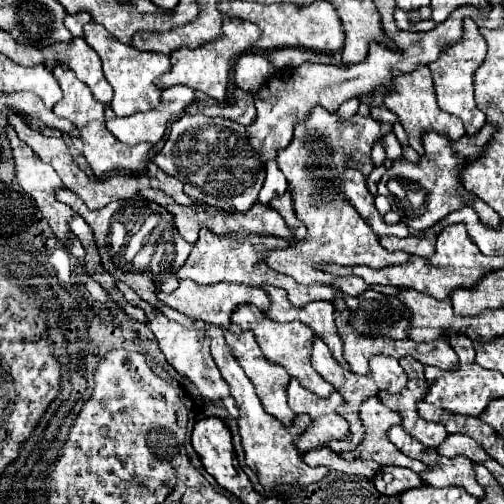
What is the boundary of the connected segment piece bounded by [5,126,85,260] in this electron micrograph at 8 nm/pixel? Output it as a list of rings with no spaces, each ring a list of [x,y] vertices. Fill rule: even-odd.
[[[7,126],[7,128],[5,128],[5,134],[7,134],[7,138],[9,138],[9,142],[11,142],[11,148],[13,148],[15,178],[17,178],[17,182],[19,182],[19,186],[23,188],[23,192],[25,192],[25,194],[29,194],[29,196],[35,200],[35,206],[37,206],[37,208],[41,210],[41,214],[47,218],[49,226],[53,228],[55,236],[63,242],[63,246],[65,246],[65,248],[67,248],[67,250],[69,250],[69,252],[71,252],[77,260],[83,260],[85,250],[83,250],[81,242],[73,236],[73,232],[69,230],[69,226],[67,226],[67,218],[69,218],[69,216],[73,216],[73,210],[69,210],[69,206],[65,206],[65,204],[57,202],[55,192],[53,192],[57,186],[63,186],[61,178],[57,178],[57,172],[53,170],[53,166],[49,166],[49,164],[41,162],[39,158],[35,158],[33,150],[29,150],[29,146],[17,138],[17,134],[15,134],[15,130],[13,130],[11,126]]]

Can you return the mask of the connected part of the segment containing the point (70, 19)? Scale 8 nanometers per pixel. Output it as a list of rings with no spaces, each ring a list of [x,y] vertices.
[[[81,10],[81,14],[67,14],[65,26],[69,28],[69,32],[73,36],[83,36],[83,24],[87,24],[89,20],[91,20],[89,14],[85,14],[85,10]]]

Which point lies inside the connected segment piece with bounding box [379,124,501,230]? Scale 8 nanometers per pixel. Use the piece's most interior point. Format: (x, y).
(424, 192)

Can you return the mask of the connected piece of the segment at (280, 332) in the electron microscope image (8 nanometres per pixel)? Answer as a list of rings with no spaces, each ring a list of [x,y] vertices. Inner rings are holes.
[[[249,304],[237,306],[237,310],[233,310],[233,314],[231,314],[231,322],[233,322],[233,324],[239,324],[243,330],[253,330],[253,334],[255,334],[255,338],[257,338],[257,344],[259,344],[259,348],[263,350],[265,358],[267,358],[269,362],[273,362],[273,364],[283,366],[283,368],[287,370],[287,374],[293,376],[293,378],[297,378],[303,388],[313,390],[313,392],[315,392],[317,396],[321,396],[321,398],[327,398],[327,396],[335,390],[329,382],[325,382],[325,380],[317,374],[317,370],[315,370],[315,368],[311,366],[311,362],[309,362],[311,342],[313,342],[313,332],[311,332],[309,326],[305,326],[305,324],[301,324],[301,322],[297,322],[297,320],[293,320],[293,322],[283,322],[283,324],[273,322],[273,320],[269,320],[265,314],[261,314],[261,310],[257,310],[257,306],[249,306]]]

